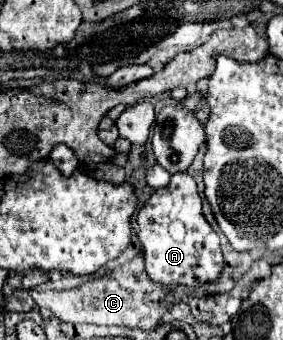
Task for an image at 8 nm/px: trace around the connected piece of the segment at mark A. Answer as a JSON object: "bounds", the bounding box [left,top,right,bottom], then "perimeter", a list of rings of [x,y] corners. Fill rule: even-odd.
{"bounds":[137,172,223,286],"perimeter":[[[187,172],[173,174],[169,186],[155,190],[145,202],[137,214],[137,238],[145,254],[145,270],[155,282],[197,286],[217,280],[223,270],[219,236],[203,218],[197,184]]]}

